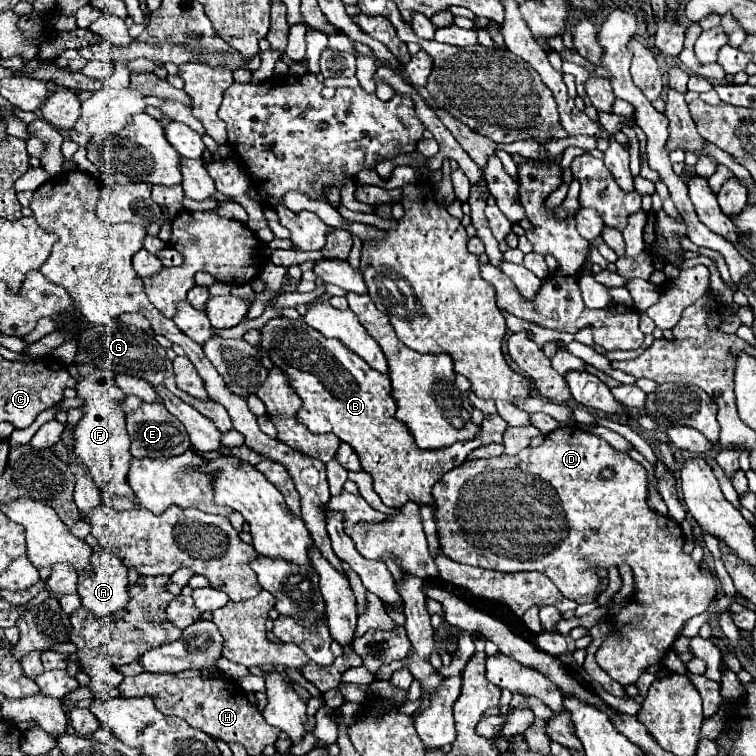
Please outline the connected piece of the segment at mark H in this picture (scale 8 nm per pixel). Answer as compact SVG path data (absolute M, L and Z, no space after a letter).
M141 673L125 677L119 685L121 697L151 697L155 707L165 715L175 715L185 719L193 729L205 731L207 735L221 739L223 743L241 743L249 755L261 755L267 745L275 745L279 739L279 729L265 723L259 709L247 703L245 691L233 679L179 679L171 673Z

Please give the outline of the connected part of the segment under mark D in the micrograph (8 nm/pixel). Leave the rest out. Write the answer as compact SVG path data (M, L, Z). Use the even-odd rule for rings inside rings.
M559 427L553 433L549 433L545 437L545 441L539 447L527 447L517 455L499 455L499 457L489 457L489 459L473 459L473 461L465 461L463 465L451 469L449 473L443 475L443 479L433 487L433 495L435 495L435 519L437 519L437 533L439 533L439 545L441 551L445 551L447 557L451 557L453 561L465 563L465 565L475 565L475 567L485 567L485 569L497 569L503 573L517 573L517 571L539 571L545 573L555 585L557 589L567 597L573 599L575 603L591 603L599 597L599 585L603 583L601 579L597 579L597 567L605 567L609 569L611 565L621 565L627 563L633 571L633 595L631 599L625 603L625 607L621 607L621 611L613 617L609 617L609 625L611 631L607 633L603 645L599 647L599 651L595 653L595 659L599 663L599 667L603 671L609 673L611 679L615 679L621 685L629 685L635 683L639 679L639 675L649 667L649 665L657 665L665 659L667 651L671 649L671 645L675 643L675 639L681 635L681 629L685 625L685 621L689 621L691 617L703 613L709 607L709 601L715 597L717 593L717 581L711 573L703 571L699 567L699 563L695 563L691 559L691 555L683 553L683 531L679 529L679 523L673 521L671 517L661 517L657 515L649 505L647 505L647 497L649 497L649 477L647 477L647 469L631 459L627 453L615 451L607 441L603 441L601 437L595 437L579 427ZM603 467L613 467L615 469L615 477L609 481L603 481L599 477Z

